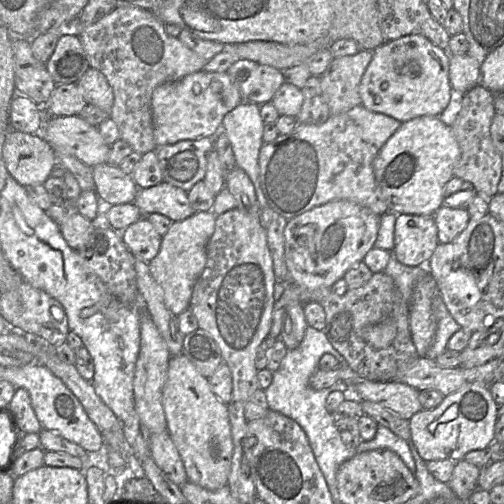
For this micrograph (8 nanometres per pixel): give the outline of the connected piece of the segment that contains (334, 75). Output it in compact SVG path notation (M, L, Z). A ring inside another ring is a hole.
M361 50L355 55L333 58L319 76L322 93L330 115L337 115L361 105L359 85L373 51Z

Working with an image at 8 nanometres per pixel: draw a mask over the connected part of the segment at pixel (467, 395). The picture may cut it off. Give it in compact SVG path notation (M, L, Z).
M468 384L446 395L436 408L415 413L409 420L411 441L425 462L443 459L458 462L468 452L483 450L493 442L498 408L489 386Z

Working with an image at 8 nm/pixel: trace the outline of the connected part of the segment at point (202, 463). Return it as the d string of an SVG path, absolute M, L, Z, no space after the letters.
M184 354L169 359L163 408L167 431L180 454L188 481L210 491L226 486L234 450L228 407L216 397L208 379Z

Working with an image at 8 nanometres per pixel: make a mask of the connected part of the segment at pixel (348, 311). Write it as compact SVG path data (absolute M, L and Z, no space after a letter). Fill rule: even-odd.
M384 271L373 273L363 286L348 289L343 295L335 294L331 287L308 288L289 280L281 298L274 303L268 336L280 337L287 308L297 302L317 302L324 308L326 325L323 332L331 345L344 357L347 365L362 379L378 382L399 381L419 358L410 332L409 303L402 297L393 279ZM385 319L393 320L397 334L390 346L375 349L361 338L361 330Z

